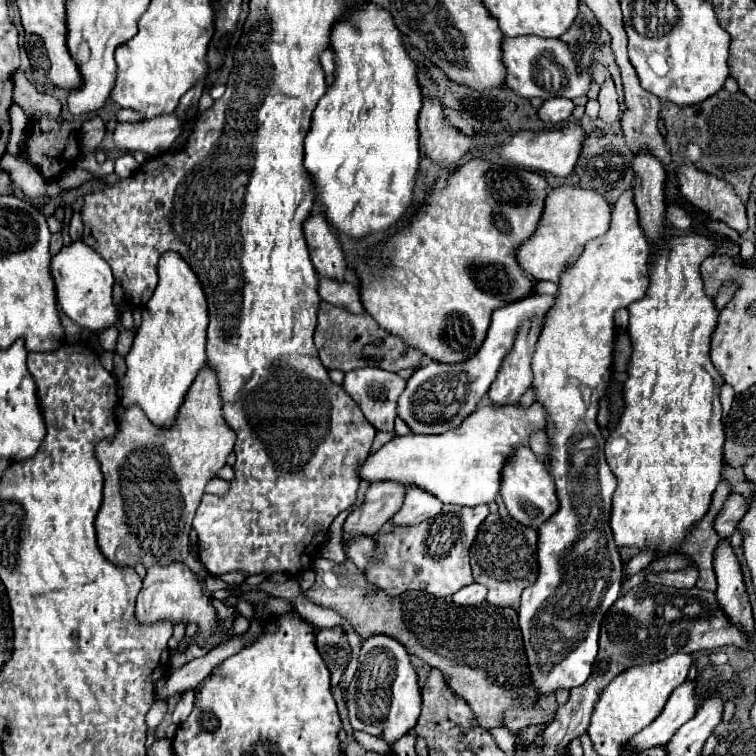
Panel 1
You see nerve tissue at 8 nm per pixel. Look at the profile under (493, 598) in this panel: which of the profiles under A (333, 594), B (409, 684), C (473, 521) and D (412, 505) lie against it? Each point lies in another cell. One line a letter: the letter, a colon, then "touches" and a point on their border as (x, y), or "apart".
A: touches (499, 605)
B: apart
C: touches (471, 547)
D: apart

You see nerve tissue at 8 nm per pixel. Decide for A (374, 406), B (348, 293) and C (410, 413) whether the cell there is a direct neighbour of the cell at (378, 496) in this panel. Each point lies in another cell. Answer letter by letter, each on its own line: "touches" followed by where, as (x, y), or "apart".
A: apart
B: apart
C: apart

